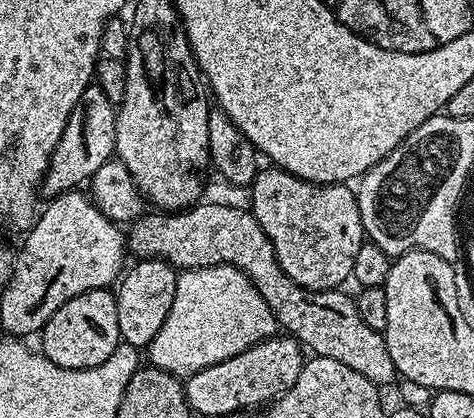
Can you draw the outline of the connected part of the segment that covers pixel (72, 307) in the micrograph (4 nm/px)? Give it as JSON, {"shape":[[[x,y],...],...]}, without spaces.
{"shape":[[[107,290],[88,291],[84,295],[74,297],[68,302],[67,307],[60,307],[50,317],[50,321],[45,325],[42,338],[48,348],[46,354],[50,361],[59,363],[62,367],[73,367],[82,369],[83,367],[97,367],[114,353],[120,339],[118,329],[118,313],[114,309],[114,299]]]}

